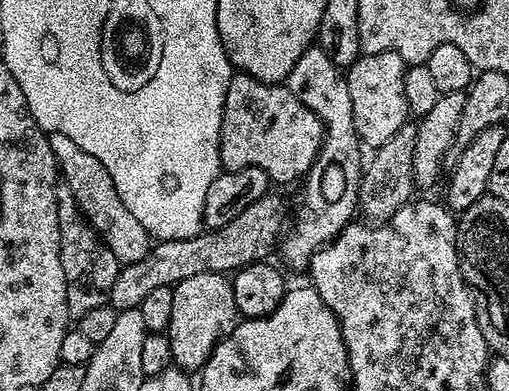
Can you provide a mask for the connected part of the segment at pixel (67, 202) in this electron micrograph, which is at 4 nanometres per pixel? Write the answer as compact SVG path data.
M57 185L56 203L58 204L58 240L62 256L62 272L66 272L66 304L69 315L78 320L86 316L86 312L107 303L110 288L114 288L114 280L118 277L122 264L114 256L114 252L110 252L110 248L100 239L96 229L88 223L84 213L78 208L74 196L70 196L68 186Z

